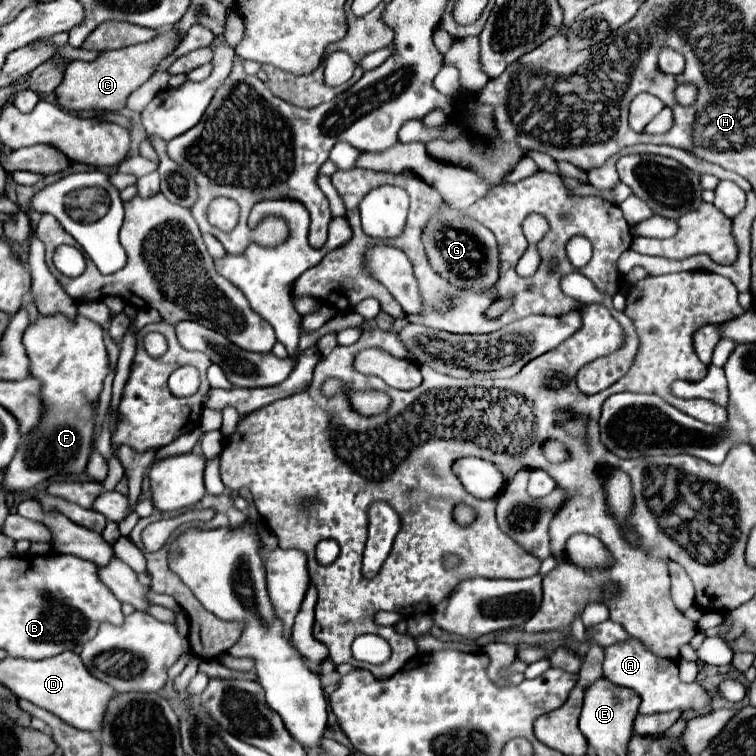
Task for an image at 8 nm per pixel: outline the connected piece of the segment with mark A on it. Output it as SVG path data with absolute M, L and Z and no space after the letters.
M628 638L620 644L612 644L604 648L606 652L606 678L618 686L632 688L640 694L642 704L640 704L640 714L656 714L656 712L668 712L668 710L688 710L688 708L702 708L710 696L698 682L682 682L678 678L678 666L672 660L658 658L652 654L644 644L640 644L634 638Z

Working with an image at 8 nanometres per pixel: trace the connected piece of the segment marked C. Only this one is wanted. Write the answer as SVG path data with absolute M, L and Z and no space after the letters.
M160 30L150 42L134 44L128 48L108 50L100 54L94 62L80 62L74 60L68 64L64 80L56 88L56 100L62 108L72 112L82 110L104 110L104 112L118 112L126 106L128 96L140 88L158 68L158 64L172 54L172 50L178 46L178 36L174 30Z

